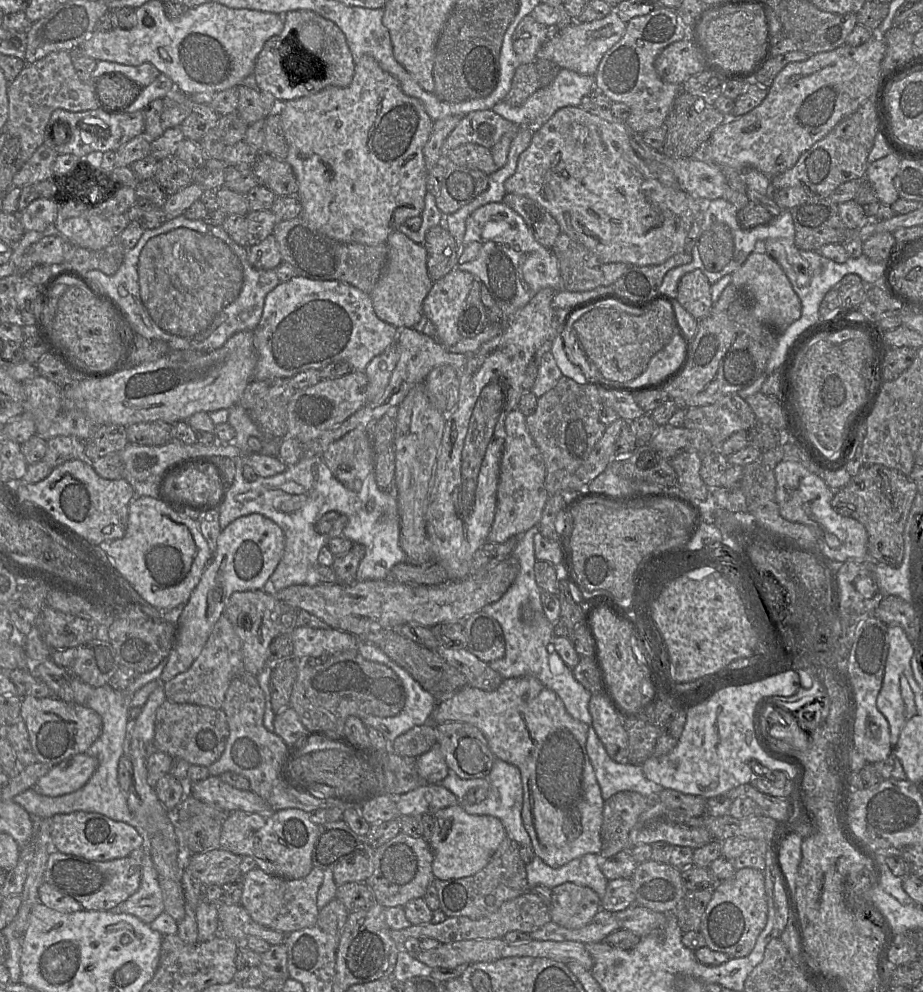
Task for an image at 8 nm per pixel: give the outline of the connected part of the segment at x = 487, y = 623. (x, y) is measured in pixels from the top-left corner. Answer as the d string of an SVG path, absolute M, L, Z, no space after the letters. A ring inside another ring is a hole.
M478 611L462 621L469 652L485 663L505 655L505 641L498 621L484 611Z

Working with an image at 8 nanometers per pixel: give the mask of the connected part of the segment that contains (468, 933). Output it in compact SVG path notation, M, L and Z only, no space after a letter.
M528 890L520 896L504 902L496 912L483 918L471 919L465 916L447 917L439 924L410 925L402 930L391 930L390 936L400 947L409 938L430 938L438 941L440 944L465 940L503 939L504 935L510 931L530 934L549 921L551 921L549 906L545 905L537 895L530 893Z

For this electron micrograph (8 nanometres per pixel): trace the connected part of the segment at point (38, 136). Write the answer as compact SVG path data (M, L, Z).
M70 51L52 52L32 64L26 64L17 78L8 85L9 114L2 132L11 138L19 139L22 165L32 157L38 147L43 145L45 128L55 110L63 109L70 112L83 112L100 109L99 100L91 86L78 77L69 52Z

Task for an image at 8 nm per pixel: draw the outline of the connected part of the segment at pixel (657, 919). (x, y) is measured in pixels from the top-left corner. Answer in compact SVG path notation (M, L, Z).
M631 905L624 910L615 912L614 915L620 928L644 937L651 931L661 931L668 914L655 912L641 905Z

